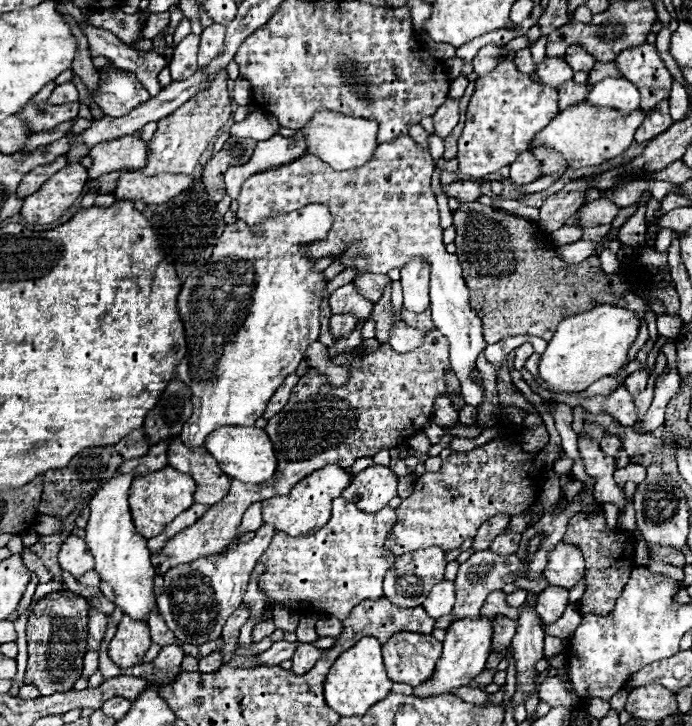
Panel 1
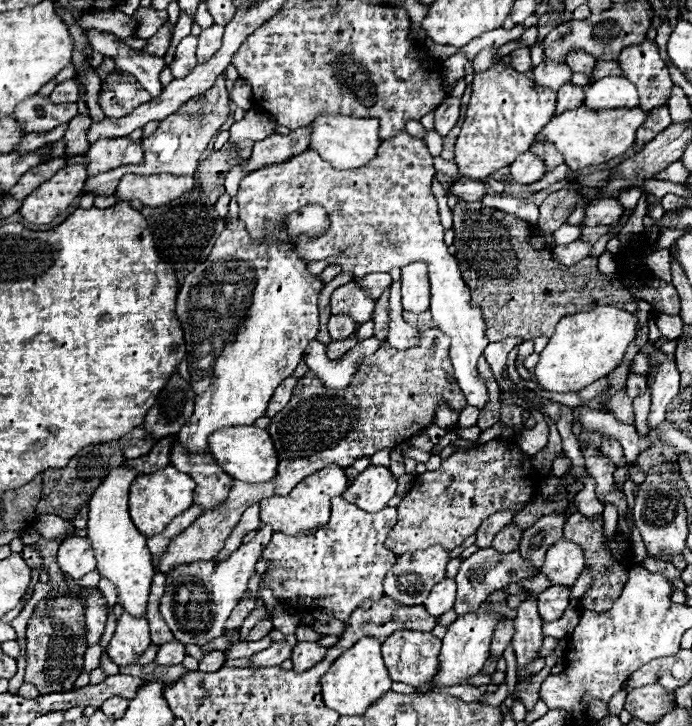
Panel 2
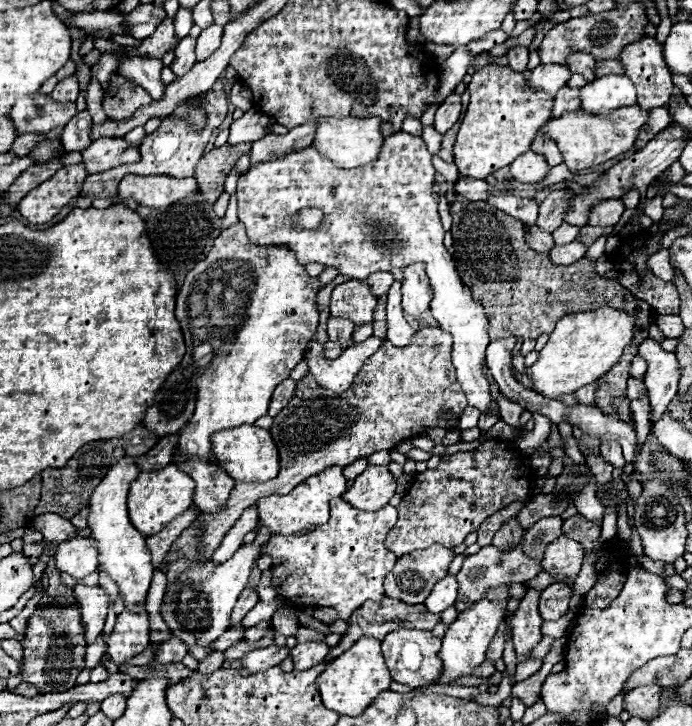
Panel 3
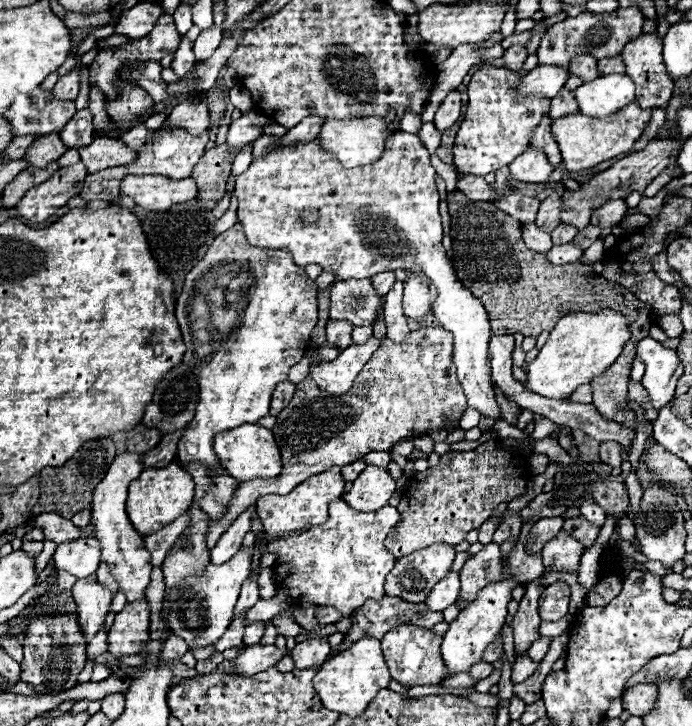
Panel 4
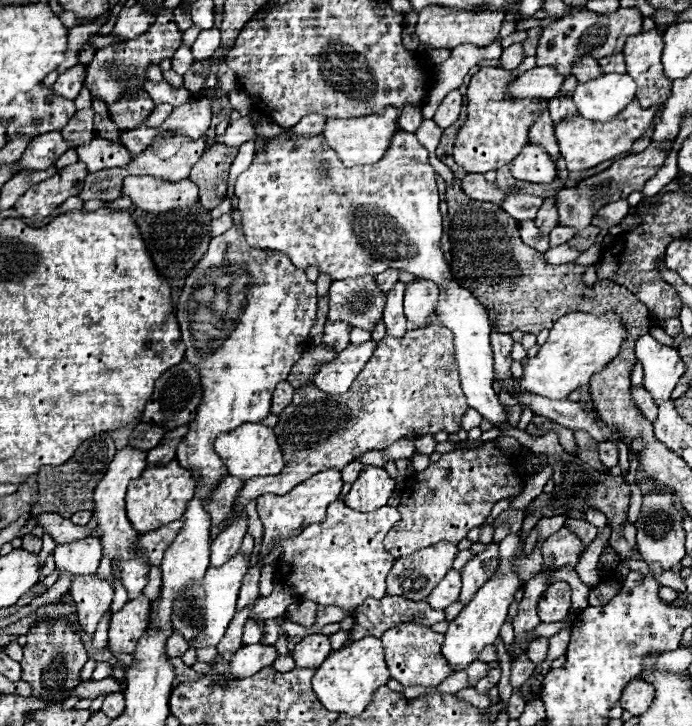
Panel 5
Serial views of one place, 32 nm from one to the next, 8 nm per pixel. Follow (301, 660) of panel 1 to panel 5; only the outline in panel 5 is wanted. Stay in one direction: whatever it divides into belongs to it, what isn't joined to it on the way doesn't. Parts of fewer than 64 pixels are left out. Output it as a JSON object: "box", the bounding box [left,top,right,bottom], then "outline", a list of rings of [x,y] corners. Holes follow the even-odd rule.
{"box":[292,634,332,668],"outline":[[[310,634],[296,644],[296,648],[292,650],[292,658],[296,660],[298,668],[318,668],[330,652],[332,648],[328,636]]]}

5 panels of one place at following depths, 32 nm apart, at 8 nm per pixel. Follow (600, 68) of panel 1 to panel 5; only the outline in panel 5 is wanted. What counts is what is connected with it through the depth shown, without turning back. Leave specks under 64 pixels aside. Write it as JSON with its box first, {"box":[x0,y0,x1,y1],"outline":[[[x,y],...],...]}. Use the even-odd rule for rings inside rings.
{"box":[598,54,626,74],"outline":[[[614,54],[614,56],[608,56],[608,58],[602,58],[598,60],[600,68],[604,74],[610,74],[610,72],[624,72],[626,70],[626,64],[624,64],[624,58],[622,54]]]}

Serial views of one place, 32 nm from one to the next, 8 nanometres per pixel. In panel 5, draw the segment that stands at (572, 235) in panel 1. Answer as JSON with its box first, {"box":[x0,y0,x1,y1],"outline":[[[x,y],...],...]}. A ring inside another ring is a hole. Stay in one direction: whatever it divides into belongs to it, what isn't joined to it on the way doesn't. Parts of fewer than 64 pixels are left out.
{"box":[550,226,576,246],"outline":[[[556,226],[552,232],[550,232],[550,244],[552,246],[560,246],[568,240],[572,240],[576,236],[576,230],[570,228],[570,226]]]}

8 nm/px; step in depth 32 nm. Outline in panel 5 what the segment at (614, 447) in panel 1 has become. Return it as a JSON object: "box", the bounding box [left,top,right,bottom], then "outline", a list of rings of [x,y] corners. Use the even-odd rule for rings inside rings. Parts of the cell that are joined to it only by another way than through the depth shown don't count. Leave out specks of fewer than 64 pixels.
{"box":[598,442,618,468],"outline":[[[602,442],[598,446],[598,450],[600,450],[600,460],[604,466],[608,466],[608,468],[618,466],[618,448],[614,442]]]}

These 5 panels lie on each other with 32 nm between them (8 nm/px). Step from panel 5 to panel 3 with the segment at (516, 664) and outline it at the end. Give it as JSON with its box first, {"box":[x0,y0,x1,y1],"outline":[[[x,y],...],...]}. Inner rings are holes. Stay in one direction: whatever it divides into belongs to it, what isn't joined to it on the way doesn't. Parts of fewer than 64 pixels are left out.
{"box":[514,659,543,682],"outline":[[[532,659],[525,660],[524,662],[518,663],[516,665],[514,679],[515,682],[521,682],[536,673],[542,666],[543,660],[541,659]]]}

